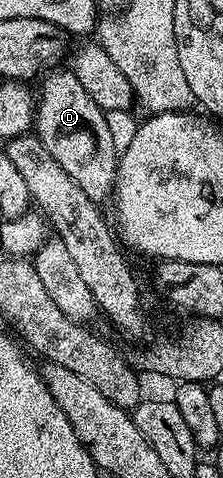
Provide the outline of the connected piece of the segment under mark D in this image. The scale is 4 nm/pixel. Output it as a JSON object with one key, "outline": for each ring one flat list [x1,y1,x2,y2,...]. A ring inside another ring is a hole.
{"outline":[[50,68,41,75,42,87,36,90,36,117,33,129,44,148,80,184,84,196,102,204,116,190,119,147,114,147,114,134,106,123,107,111,102,110,86,94,83,85,70,68]]}

